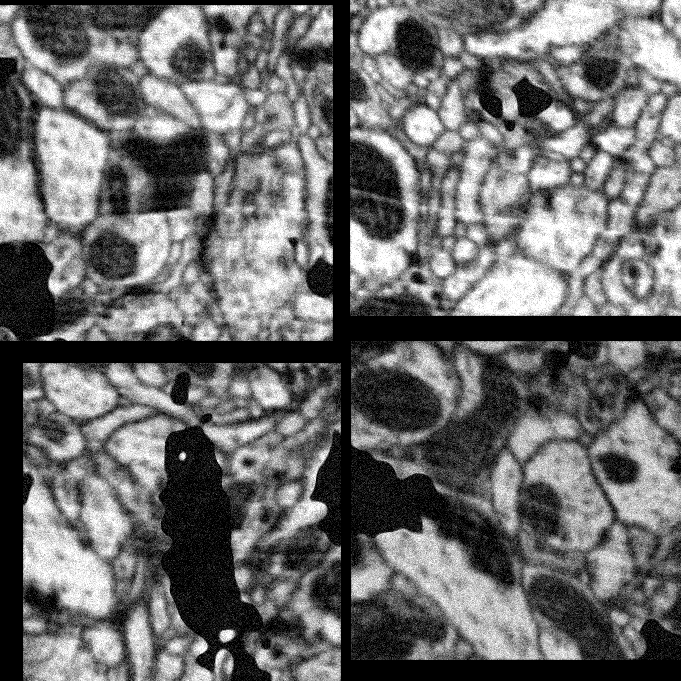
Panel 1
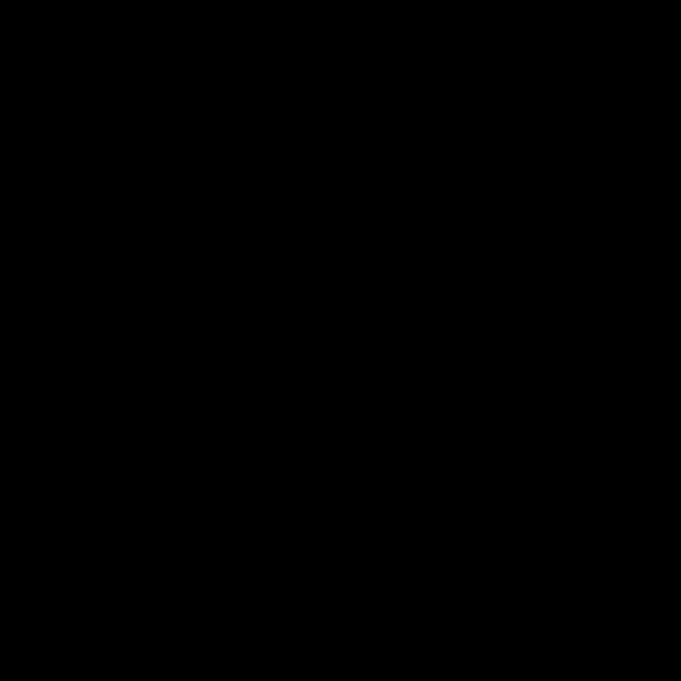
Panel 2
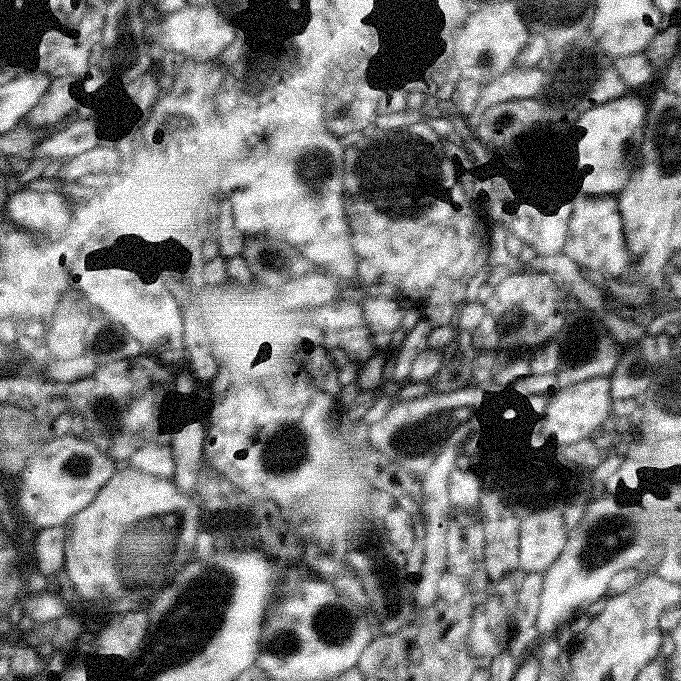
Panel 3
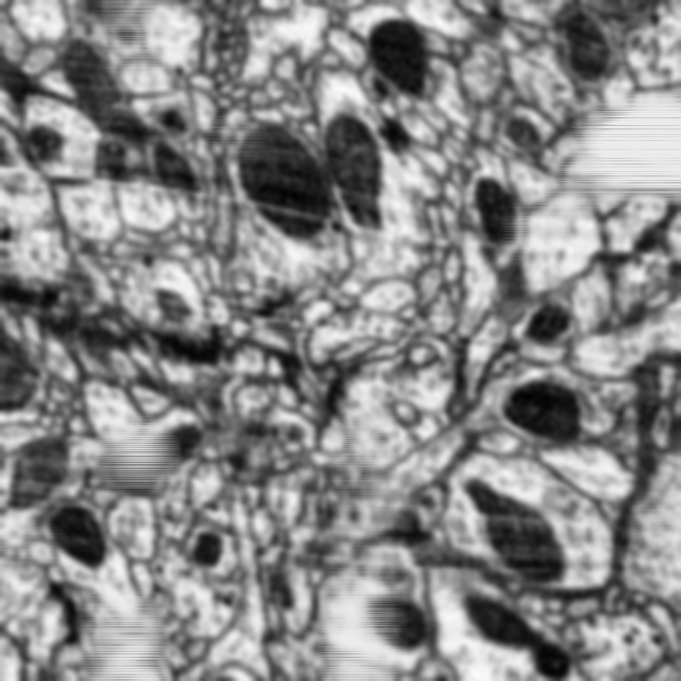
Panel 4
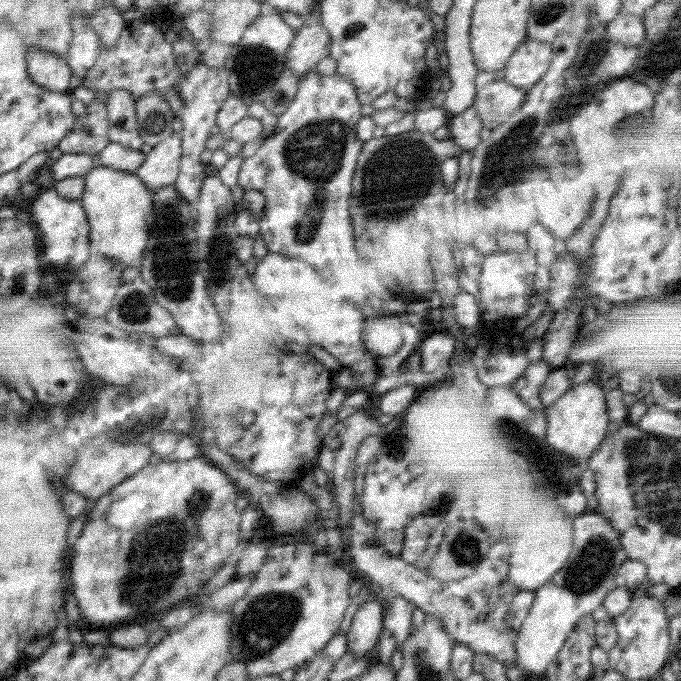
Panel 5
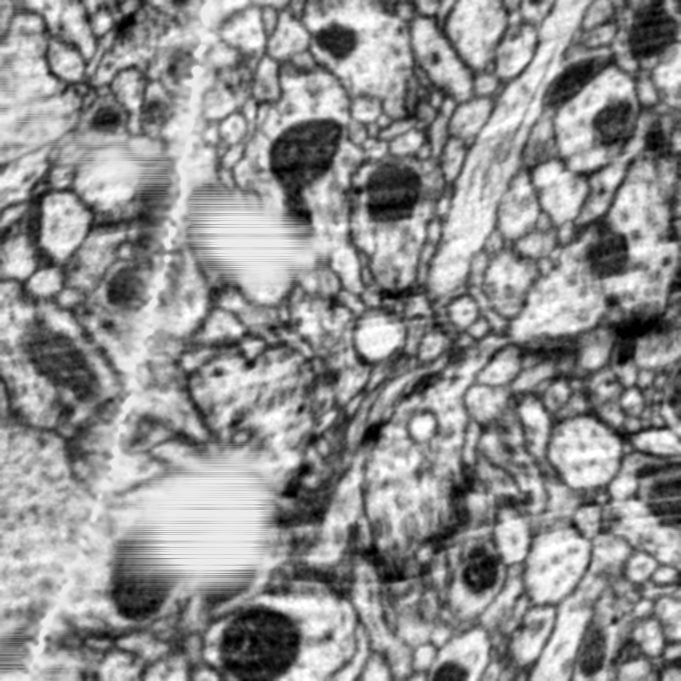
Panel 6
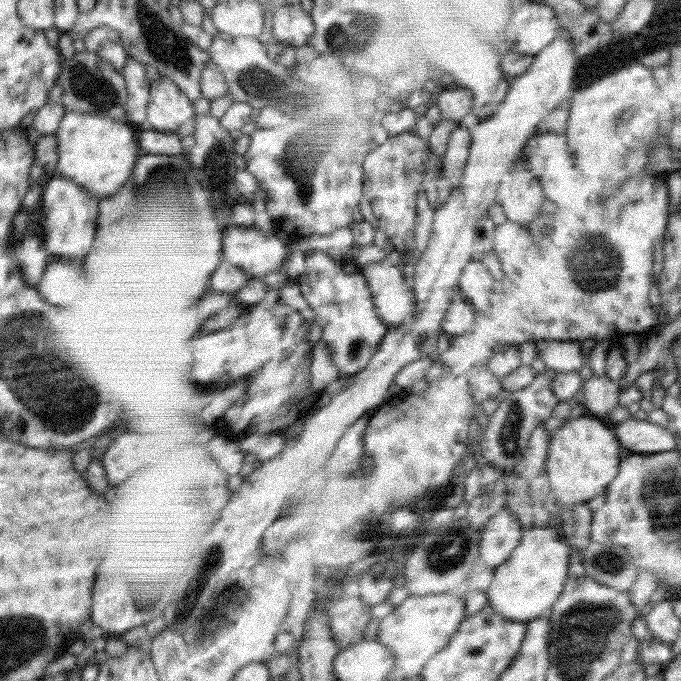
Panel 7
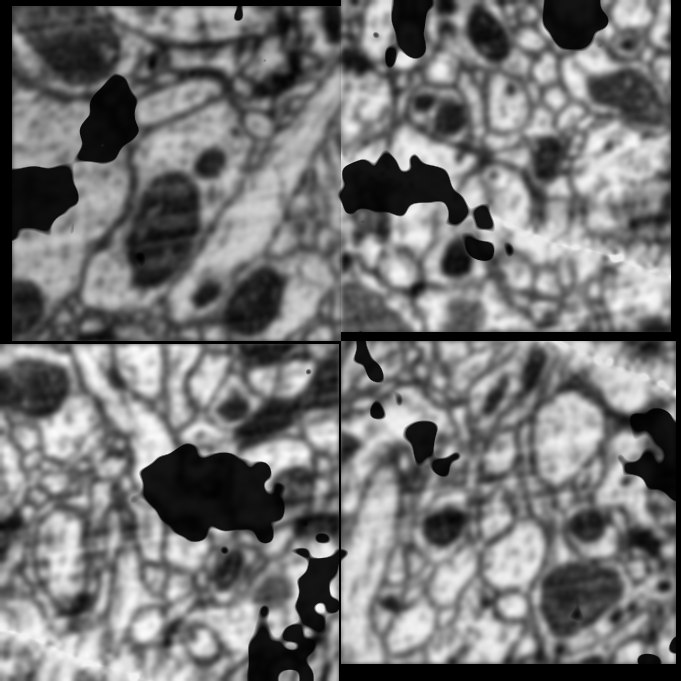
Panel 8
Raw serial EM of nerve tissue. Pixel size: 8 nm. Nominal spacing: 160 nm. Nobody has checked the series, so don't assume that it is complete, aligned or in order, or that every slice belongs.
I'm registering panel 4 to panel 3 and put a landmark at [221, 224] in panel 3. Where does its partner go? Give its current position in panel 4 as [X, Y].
[441, 232]

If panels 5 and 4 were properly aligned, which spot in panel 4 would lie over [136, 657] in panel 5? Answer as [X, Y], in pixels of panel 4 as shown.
[552, 635]

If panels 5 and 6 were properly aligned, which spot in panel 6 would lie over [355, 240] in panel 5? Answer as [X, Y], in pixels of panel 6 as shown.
[350, 256]

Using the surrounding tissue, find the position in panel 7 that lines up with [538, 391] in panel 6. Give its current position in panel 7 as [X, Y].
[544, 386]

